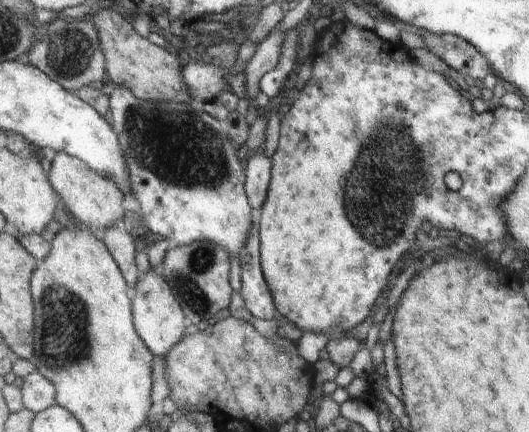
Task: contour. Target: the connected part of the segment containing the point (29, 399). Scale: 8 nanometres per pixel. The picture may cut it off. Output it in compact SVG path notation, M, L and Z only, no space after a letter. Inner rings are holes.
M37 370L23 378L21 393L24 407L33 413L39 413L51 407L55 404L55 397L57 397L53 383L45 379Z

